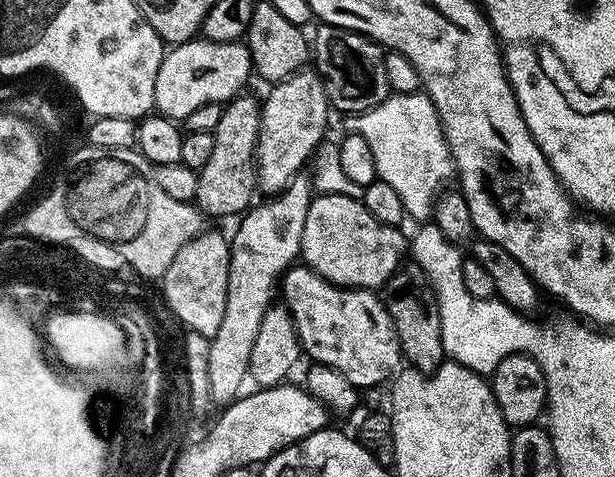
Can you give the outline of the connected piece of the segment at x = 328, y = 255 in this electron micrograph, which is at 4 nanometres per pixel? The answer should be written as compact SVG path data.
M317 193L306 212L306 228L302 228L302 252L299 257L303 265L309 266L318 276L336 286L380 292L394 273L392 230L386 223L379 222L364 204L359 198Z

